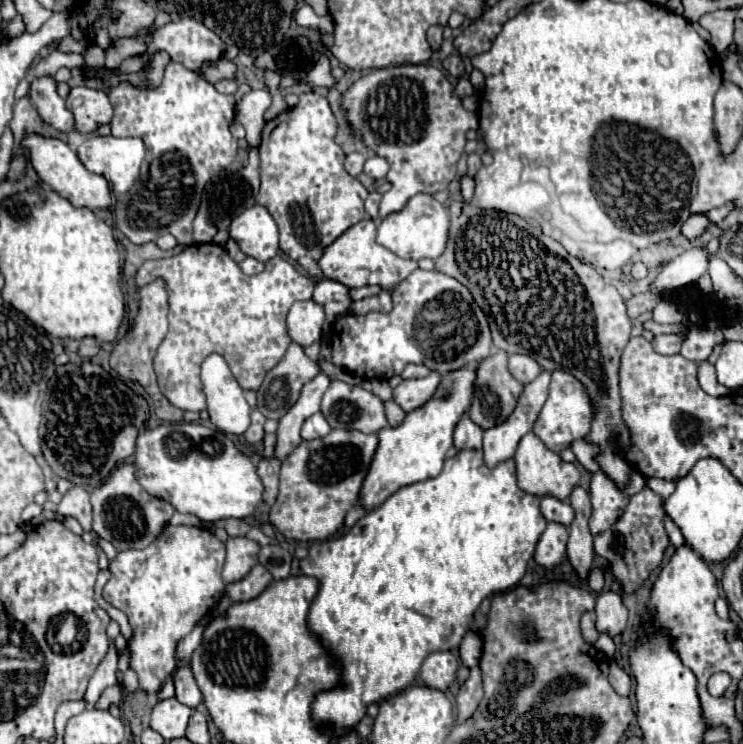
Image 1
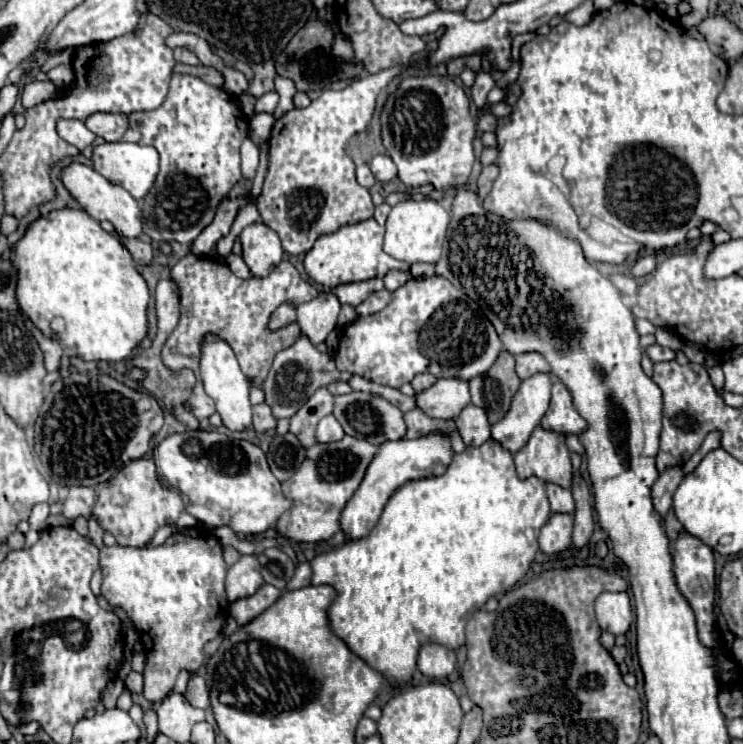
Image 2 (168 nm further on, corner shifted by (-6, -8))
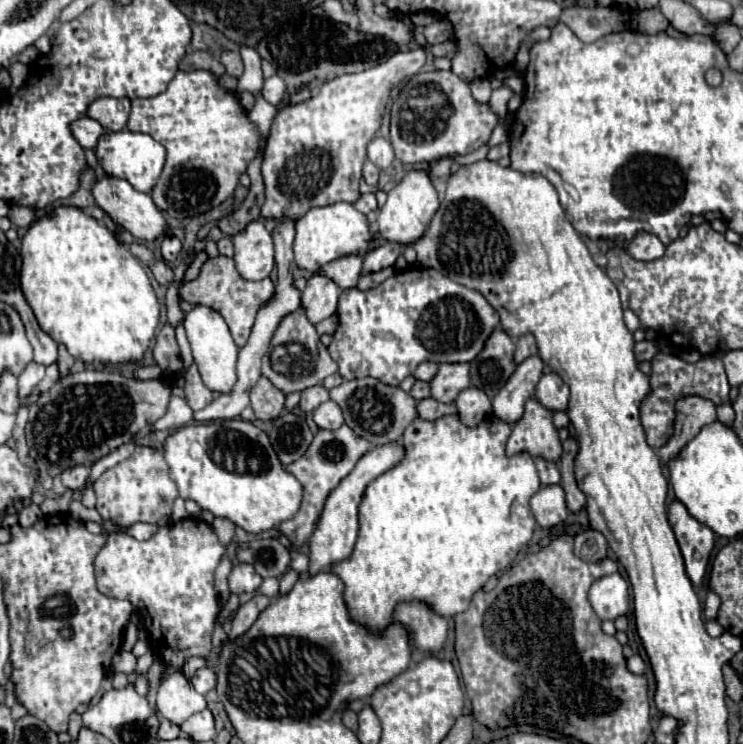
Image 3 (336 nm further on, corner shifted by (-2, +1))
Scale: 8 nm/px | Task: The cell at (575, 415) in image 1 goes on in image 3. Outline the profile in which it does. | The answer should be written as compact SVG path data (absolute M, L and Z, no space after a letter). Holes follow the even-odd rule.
M547 373L535 389L535 399L549 411L565 411L569 405L569 387L557 373Z

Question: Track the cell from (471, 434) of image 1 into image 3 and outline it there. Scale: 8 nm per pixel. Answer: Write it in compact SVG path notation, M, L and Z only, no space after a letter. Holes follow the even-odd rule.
M475 387L463 389L455 399L455 407L461 423L467 427L477 427L487 415L491 415L489 397Z

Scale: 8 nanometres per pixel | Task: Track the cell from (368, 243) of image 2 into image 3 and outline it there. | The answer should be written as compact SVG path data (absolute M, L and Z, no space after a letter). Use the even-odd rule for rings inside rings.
M335 203L327 207L315 207L307 215L303 215L297 223L295 233L295 261L299 269L305 269L309 273L317 273L323 265L345 257L345 255L367 255L375 247L381 247L383 241L375 231L371 231L371 225L365 217L365 213L357 211L351 203Z

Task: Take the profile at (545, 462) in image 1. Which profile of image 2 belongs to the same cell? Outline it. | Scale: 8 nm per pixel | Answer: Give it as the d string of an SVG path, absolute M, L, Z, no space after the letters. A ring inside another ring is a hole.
M537 426L529 442L513 458L519 478L537 476L543 482L553 482L563 488L571 486L573 470L563 434Z

